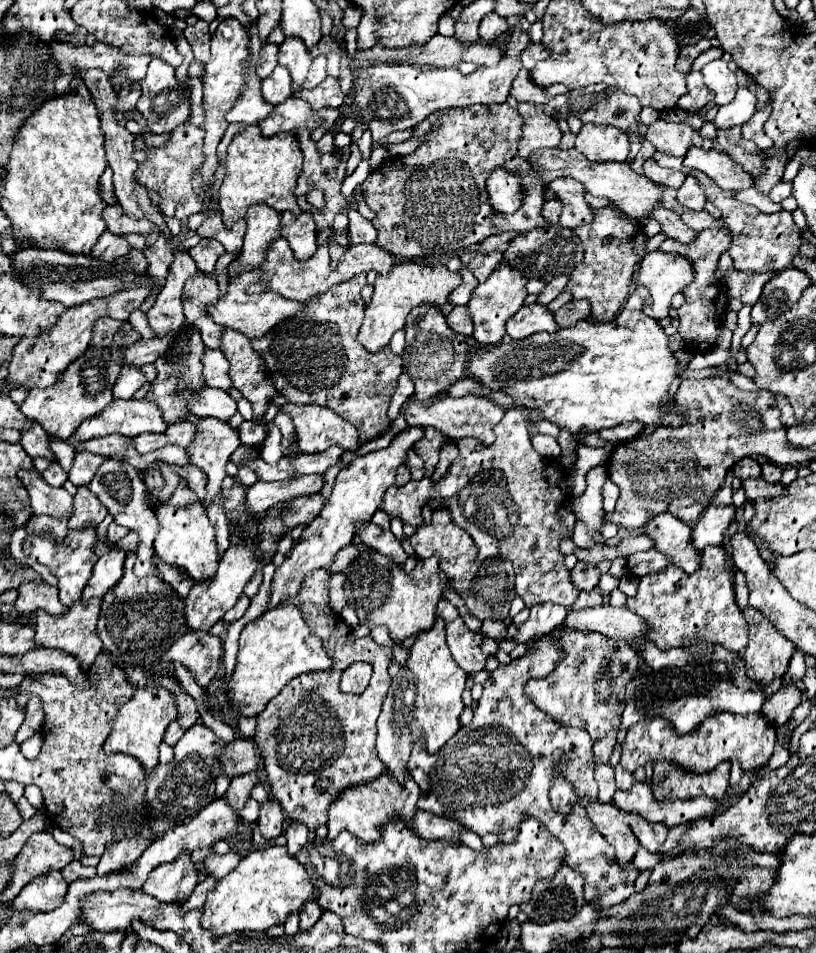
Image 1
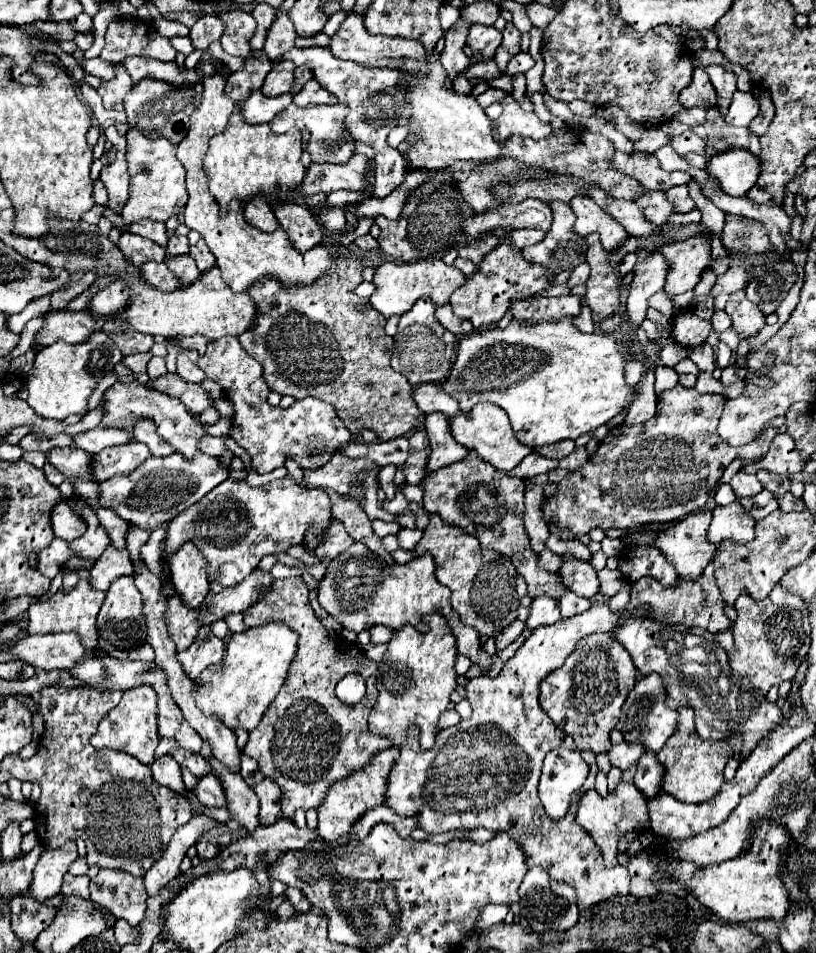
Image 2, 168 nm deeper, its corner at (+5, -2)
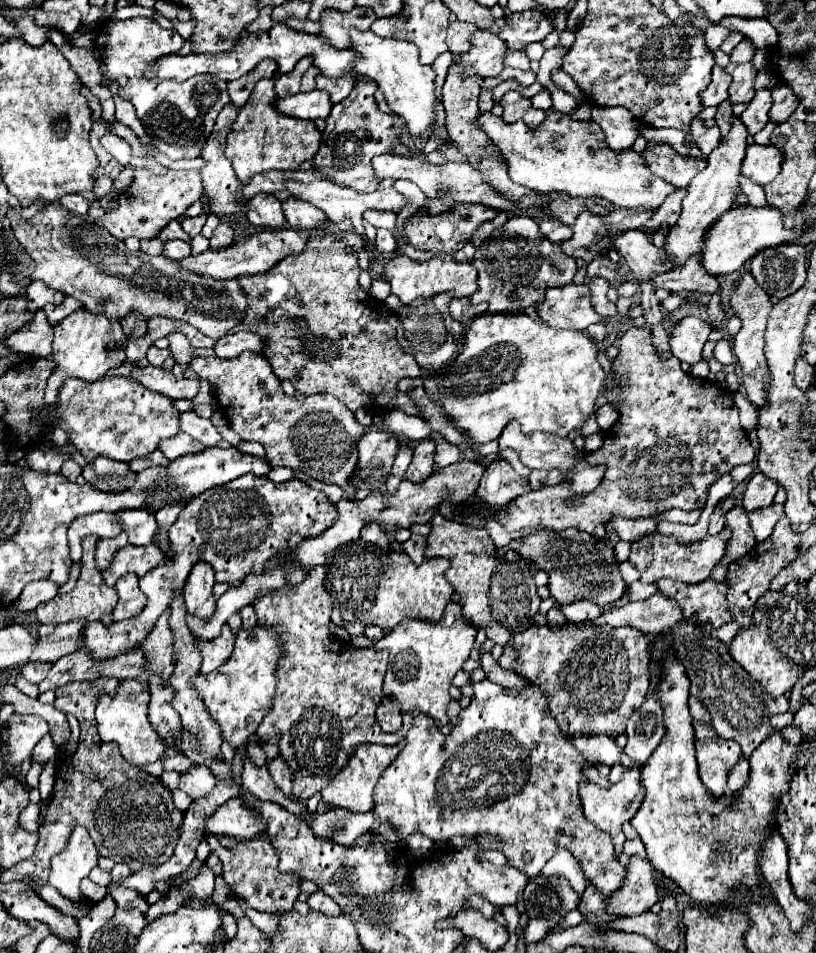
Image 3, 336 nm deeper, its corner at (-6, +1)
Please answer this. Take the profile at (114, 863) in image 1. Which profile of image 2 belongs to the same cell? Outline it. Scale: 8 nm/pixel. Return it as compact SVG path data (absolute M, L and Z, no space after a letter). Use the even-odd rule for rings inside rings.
M100 868L98 876L90 880L90 898L98 904L102 904L106 910L110 910L116 918L124 918L130 926L138 926L140 918L144 918L146 912L146 892L144 882L140 876L132 876L126 870L108 870Z

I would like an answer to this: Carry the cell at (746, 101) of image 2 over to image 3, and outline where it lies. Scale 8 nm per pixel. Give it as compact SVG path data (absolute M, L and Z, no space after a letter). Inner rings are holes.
M767 89L757 91L753 101L741 113L741 119L747 125L749 135L759 133L769 123L769 109L771 109L771 91L767 91Z

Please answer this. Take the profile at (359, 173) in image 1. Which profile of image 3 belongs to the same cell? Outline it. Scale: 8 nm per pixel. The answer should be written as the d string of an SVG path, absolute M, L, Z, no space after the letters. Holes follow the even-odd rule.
M377 229L375 247L377 247L379 253L391 253L395 249L395 237L393 237L393 233L387 231L387 229Z

